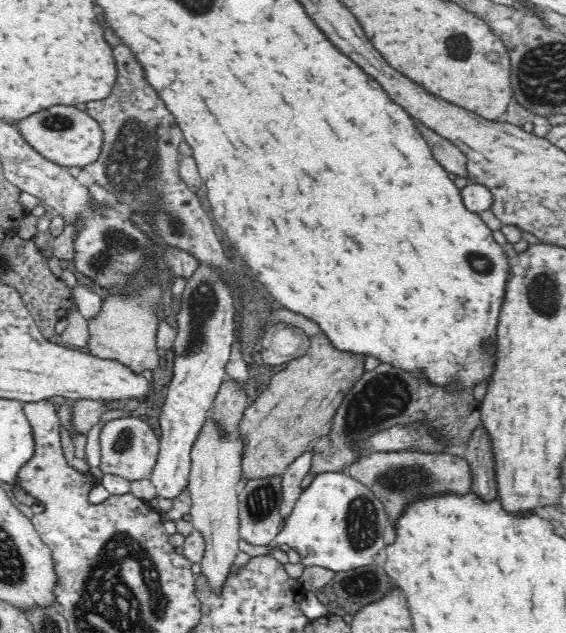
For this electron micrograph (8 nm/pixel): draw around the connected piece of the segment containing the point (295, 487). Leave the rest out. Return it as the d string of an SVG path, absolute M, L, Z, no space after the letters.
M311 451L304 452L298 456L282 474L282 520L285 521L291 514L292 508L296 506L298 498L302 495L302 480L306 478L311 465Z

